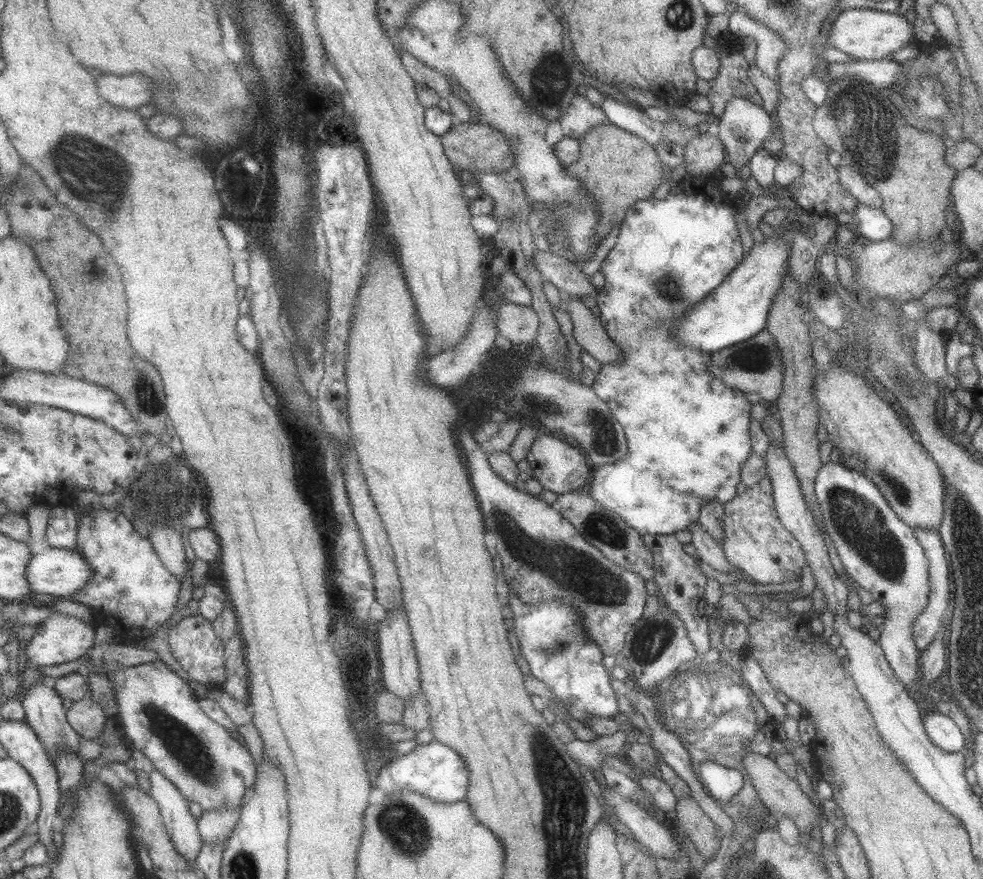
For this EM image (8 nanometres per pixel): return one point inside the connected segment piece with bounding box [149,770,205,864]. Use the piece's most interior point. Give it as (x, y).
(183, 827)

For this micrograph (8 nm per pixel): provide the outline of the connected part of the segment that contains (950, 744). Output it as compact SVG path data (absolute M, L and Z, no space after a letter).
M929 713L922 719L925 734L943 752L962 751L965 739L951 718L941 713Z

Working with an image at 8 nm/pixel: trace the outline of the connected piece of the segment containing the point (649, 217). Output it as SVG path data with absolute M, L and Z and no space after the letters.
M691 175L689 182L693 186L693 192L701 190L701 196L705 200L683 200L683 186L681 194L677 192L675 196L666 196L662 200L649 198L635 202L624 214L624 218L618 228L618 235L614 246L609 250L600 263L599 272L605 277L603 288L596 294L596 303L599 308L598 319L609 337L620 350L622 359L620 363L599 365L599 371L594 373L594 379L590 387L594 393L602 400L615 418L615 421L623 427L626 437L627 452L623 459L612 462L611 464L598 465L591 476L588 493L605 510L613 512L625 521L627 526L634 528L639 534L673 534L680 530L688 530L691 523L697 523L698 510L707 501L717 501L721 504L731 500L735 494L735 488L740 482L740 470L742 464L752 452L748 426L750 422L751 405L743 393L737 389L726 387L716 376L710 375L708 364L710 363L710 353L703 352L695 347L682 347L670 339L670 330L674 322L678 322L684 312L693 308L701 302L711 291L713 291L729 275L729 272L736 268L744 257L743 248L739 241L739 234L733 218L733 206L736 204L734 198L727 198L727 193L721 194L715 188L715 182L709 180L707 175Z

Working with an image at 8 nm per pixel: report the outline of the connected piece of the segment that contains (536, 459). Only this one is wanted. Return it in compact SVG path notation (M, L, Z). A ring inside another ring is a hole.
M539 436L532 442L525 458L531 477L539 482L543 490L550 490L555 494L577 491L589 478L590 465L586 456L577 446L563 438Z

